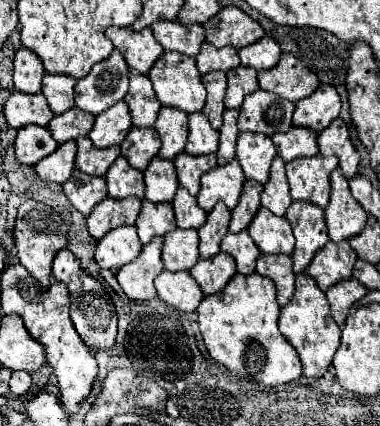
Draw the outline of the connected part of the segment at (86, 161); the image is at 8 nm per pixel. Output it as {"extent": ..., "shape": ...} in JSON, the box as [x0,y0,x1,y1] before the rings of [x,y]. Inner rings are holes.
{"extent":[76,137,120,175],"shape":[[[88,137],[76,139],[78,153],[76,153],[76,169],[80,169],[86,175],[104,175],[108,167],[120,157],[120,147],[96,147]]]}

